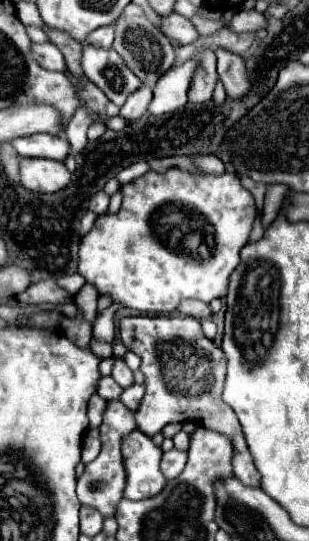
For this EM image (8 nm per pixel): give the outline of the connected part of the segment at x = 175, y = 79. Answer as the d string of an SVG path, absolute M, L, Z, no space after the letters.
M189 59L183 65L175 65L169 73L165 73L153 87L153 101L149 103L147 111L151 115L161 115L161 113L177 111L181 105L185 105L193 69L195 69L195 61Z

